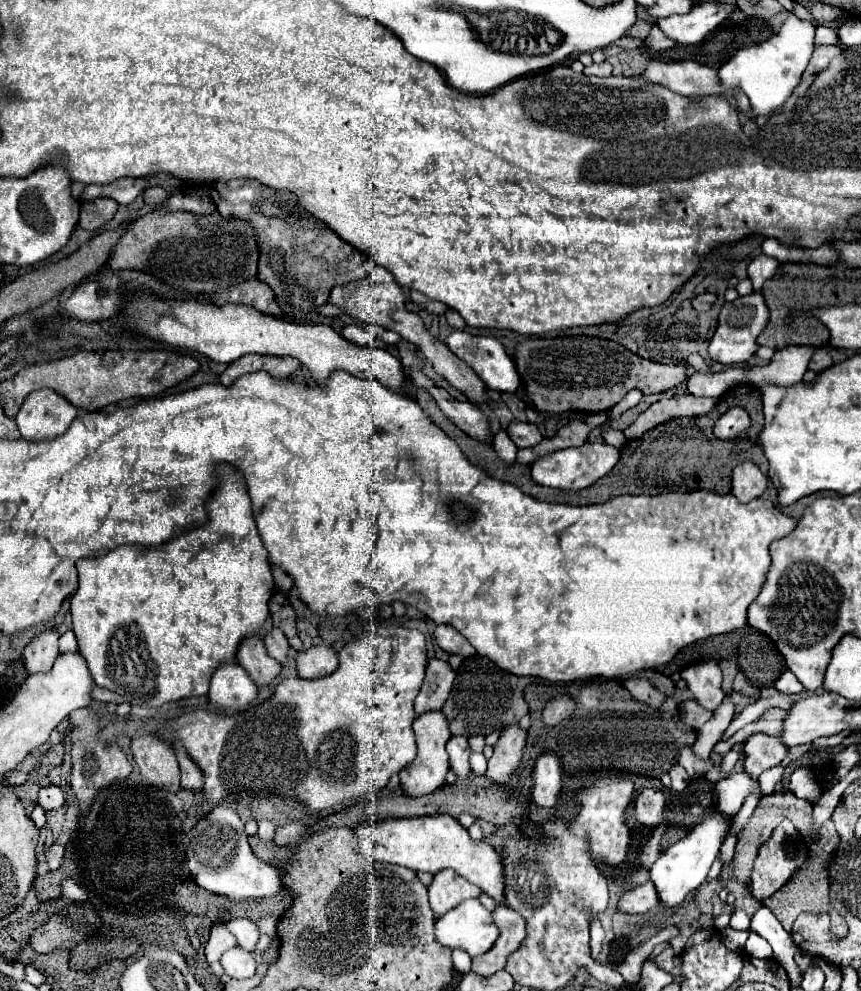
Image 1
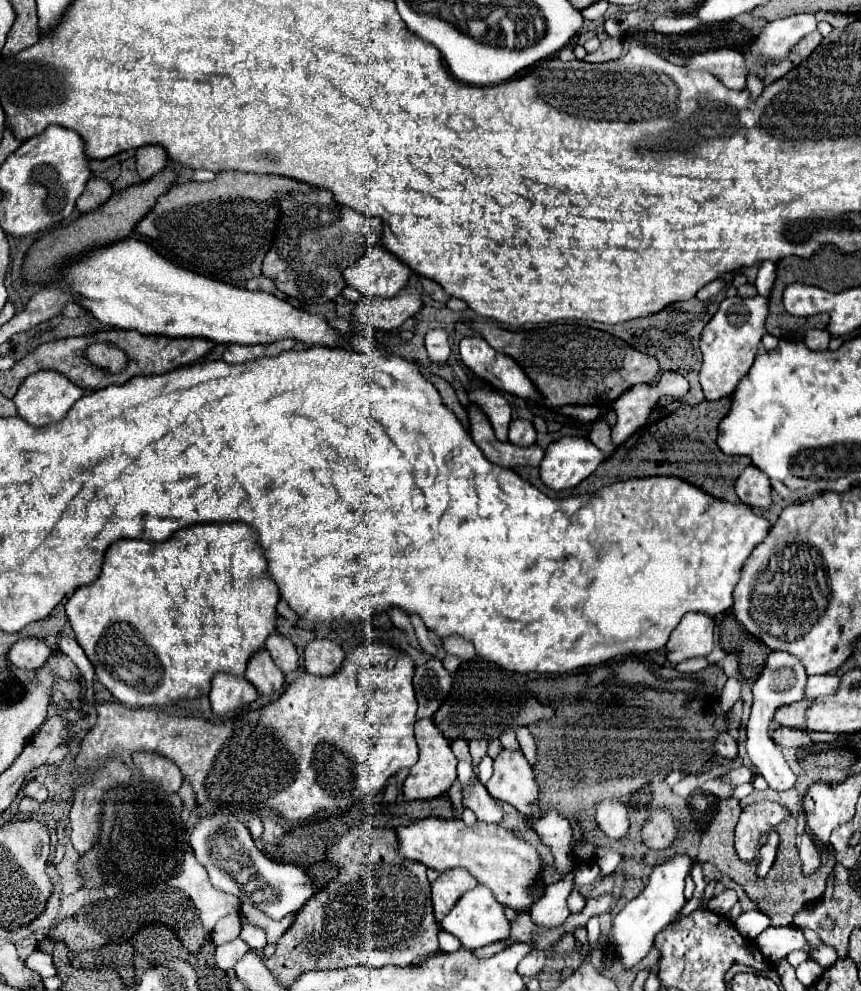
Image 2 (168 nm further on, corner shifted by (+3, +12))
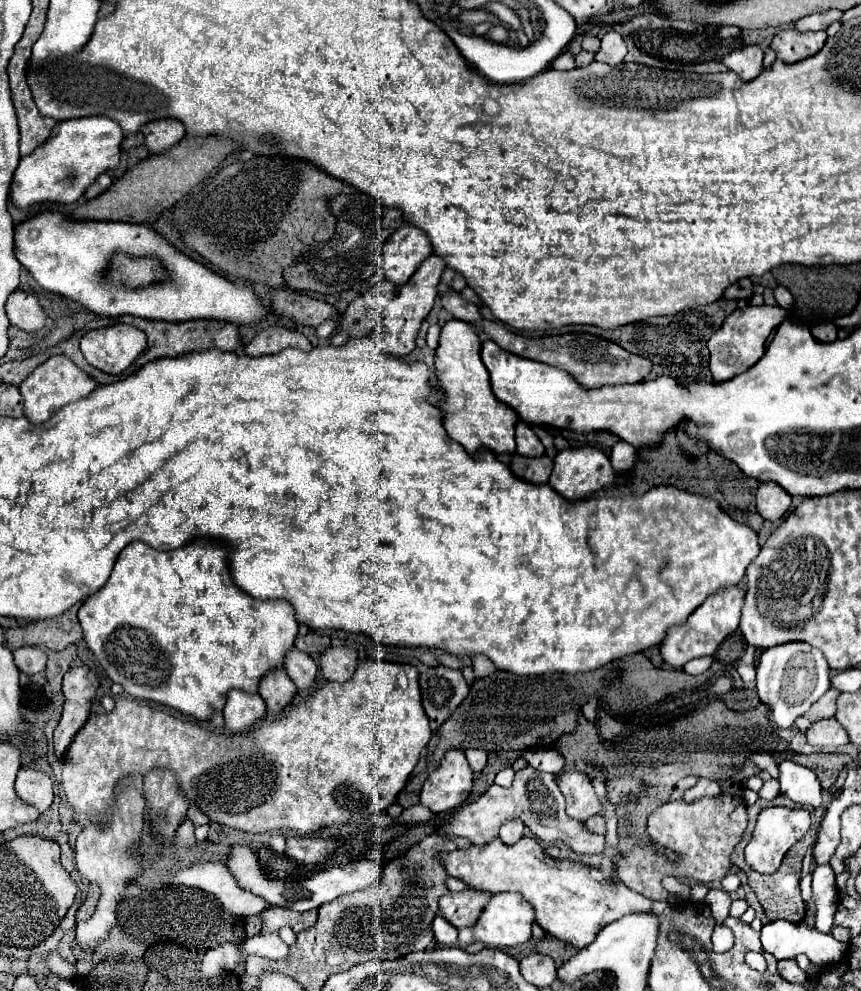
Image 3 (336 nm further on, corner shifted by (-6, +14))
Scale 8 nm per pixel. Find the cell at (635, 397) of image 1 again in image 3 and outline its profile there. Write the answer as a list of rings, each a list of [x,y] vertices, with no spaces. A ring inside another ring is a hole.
[[[619,440],[619,442],[613,446],[613,450],[611,450],[611,466],[613,466],[613,470],[615,470],[617,474],[623,474],[623,472],[631,470],[633,464],[635,464],[635,460],[637,460],[635,448],[629,446],[627,442],[621,442],[621,440]]]

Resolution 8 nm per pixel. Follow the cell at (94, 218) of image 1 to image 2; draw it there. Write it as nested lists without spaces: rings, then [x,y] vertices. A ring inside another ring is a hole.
[[[90,178],[84,192],[82,192],[82,196],[76,202],[76,208],[82,214],[88,214],[88,212],[96,210],[98,206],[102,206],[110,196],[112,196],[112,186],[106,180]]]

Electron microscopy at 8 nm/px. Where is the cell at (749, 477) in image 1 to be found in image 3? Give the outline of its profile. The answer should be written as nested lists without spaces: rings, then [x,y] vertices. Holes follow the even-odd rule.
[[[769,482],[769,484],[761,484],[757,494],[757,510],[765,520],[781,520],[791,506],[791,496],[787,492],[783,492],[777,484]]]

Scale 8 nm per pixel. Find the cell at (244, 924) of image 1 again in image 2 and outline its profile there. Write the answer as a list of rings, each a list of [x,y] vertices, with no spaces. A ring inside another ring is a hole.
[[[244,924],[242,926],[242,940],[246,940],[246,944],[252,950],[262,950],[266,946],[266,932],[258,926],[252,924]]]

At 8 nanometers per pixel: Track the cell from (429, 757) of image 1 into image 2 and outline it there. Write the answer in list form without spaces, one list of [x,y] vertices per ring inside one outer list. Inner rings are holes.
[[[422,718],[414,724],[414,734],[416,734],[416,742],[420,748],[420,758],[418,762],[410,768],[408,778],[404,780],[404,796],[408,800],[426,800],[426,798],[436,798],[448,792],[448,788],[452,786],[452,782],[456,780],[456,758],[450,750],[450,742],[442,736],[442,732],[438,730],[438,726],[434,724],[432,718]]]

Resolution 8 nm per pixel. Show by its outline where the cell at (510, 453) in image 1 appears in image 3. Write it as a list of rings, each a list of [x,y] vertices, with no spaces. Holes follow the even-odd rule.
[[[451,320],[441,326],[439,346],[435,350],[433,372],[435,372],[435,380],[437,380],[435,388],[441,392],[441,398],[433,394],[429,400],[431,400],[431,404],[435,404],[439,408],[441,424],[443,424],[447,436],[451,436],[451,440],[461,444],[469,454],[477,454],[481,448],[485,448],[493,454],[513,454],[515,452],[515,424],[519,422],[519,418],[511,408],[507,408],[493,396],[489,372],[481,360],[481,340],[479,340],[479,334],[473,324],[467,324],[463,320]]]

